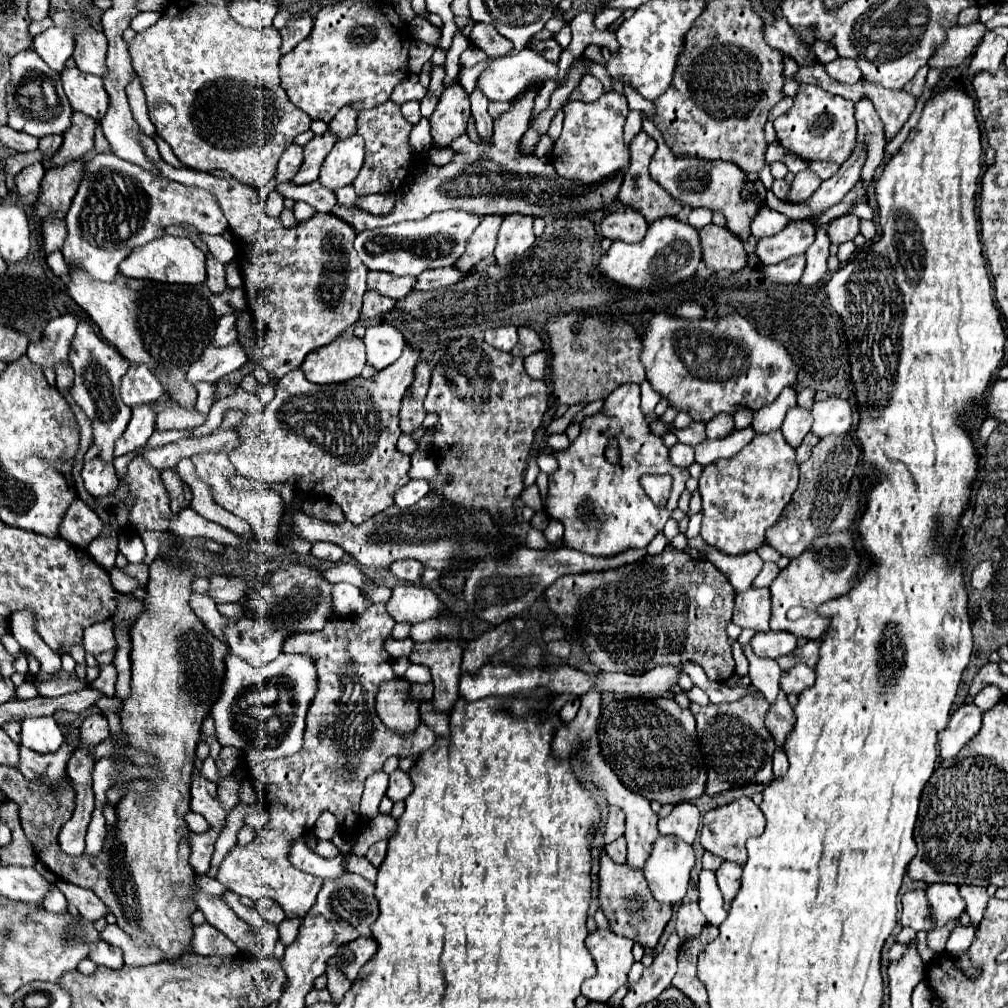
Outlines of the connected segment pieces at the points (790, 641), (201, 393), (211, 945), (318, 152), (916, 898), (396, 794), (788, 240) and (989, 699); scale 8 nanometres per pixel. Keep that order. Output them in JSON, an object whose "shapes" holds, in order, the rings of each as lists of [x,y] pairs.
{"shapes":[[[[756,632],[752,638],[754,654],[760,658],[780,658],[796,648],[796,636],[790,632]]],[[[198,382],[194,384],[198,390],[198,402],[196,402],[196,410],[206,414],[210,410],[210,406],[214,404],[214,386],[210,382]]],[[[208,922],[194,928],[192,948],[200,956],[230,957],[240,952],[235,944]]],[[[328,130],[326,134],[314,136],[306,146],[304,146],[304,164],[302,170],[298,172],[298,178],[294,178],[294,184],[308,184],[318,178],[320,166],[332,146],[338,142],[338,138]]],[[[912,890],[902,896],[902,926],[910,926],[912,930],[932,930],[934,920],[930,912],[930,902],[924,890]]],[[[394,770],[394,772],[390,774],[390,784],[388,784],[386,796],[388,796],[392,802],[400,802],[400,800],[406,800],[410,794],[412,794],[412,780],[410,780],[408,772]]],[[[808,220],[788,222],[784,230],[770,238],[760,238],[756,246],[756,256],[762,264],[778,264],[790,256],[804,254],[808,246],[814,242],[816,228]]],[[[986,686],[982,688],[976,698],[974,698],[974,704],[984,712],[984,710],[990,710],[992,706],[996,706],[996,702],[1002,698],[1002,692],[996,688],[996,686]]]]}

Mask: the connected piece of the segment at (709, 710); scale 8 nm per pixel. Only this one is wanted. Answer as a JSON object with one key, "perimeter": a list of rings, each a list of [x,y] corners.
{"perimeter":[[[750,694],[730,704],[690,704],[690,710],[696,718],[700,748],[708,764],[708,796],[730,790],[732,782],[744,786],[754,782],[766,784],[772,780],[772,756],[776,746],[770,738],[770,732],[764,728],[764,716],[768,708],[770,704],[764,700],[762,694]]]}

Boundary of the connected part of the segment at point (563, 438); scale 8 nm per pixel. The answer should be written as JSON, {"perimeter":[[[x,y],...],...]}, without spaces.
{"perimeter":[[[564,432],[562,434],[552,434],[552,436],[548,436],[548,446],[554,448],[554,450],[566,450],[566,446],[570,446],[570,440]]]}

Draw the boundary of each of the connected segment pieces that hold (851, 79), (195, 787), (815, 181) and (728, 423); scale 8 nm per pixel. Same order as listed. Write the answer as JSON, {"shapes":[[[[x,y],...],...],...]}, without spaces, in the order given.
{"shapes":[[[[838,58],[838,60],[834,60],[834,66],[826,64],[824,68],[826,68],[828,74],[832,70],[834,80],[844,82],[844,84],[854,84],[854,82],[858,82],[862,78],[862,72],[858,70],[858,64],[852,58]]],[[[198,772],[192,774],[192,804],[190,808],[198,814],[202,814],[210,828],[222,830],[226,828],[226,810],[222,808],[218,794],[216,794],[216,784],[208,782],[206,778],[198,776]]],[[[812,170],[798,172],[796,178],[794,178],[794,182],[792,182],[790,202],[804,202],[806,198],[810,198],[818,190],[820,184],[822,184],[822,180]]],[[[714,418],[714,422],[710,422],[710,426],[706,426],[706,438],[720,440],[720,438],[730,436],[732,430],[734,430],[732,418]]]]}

